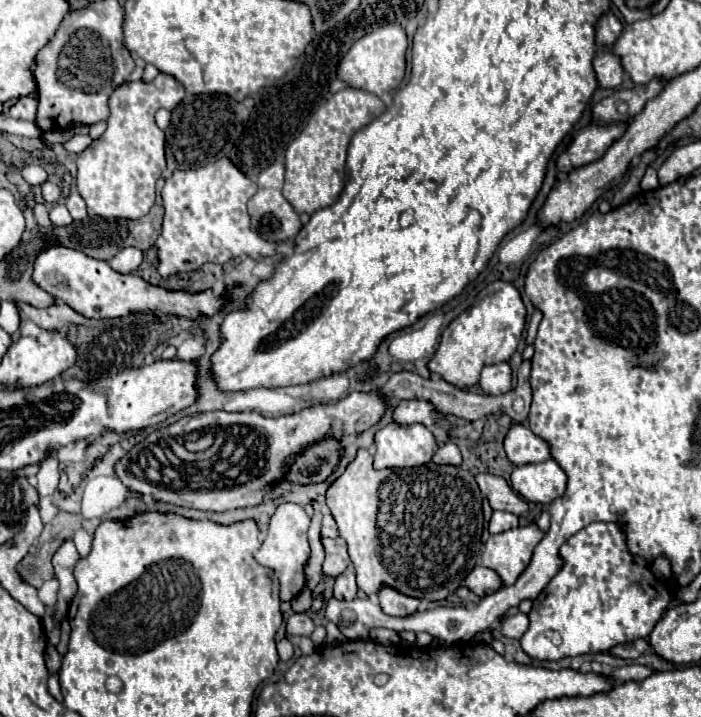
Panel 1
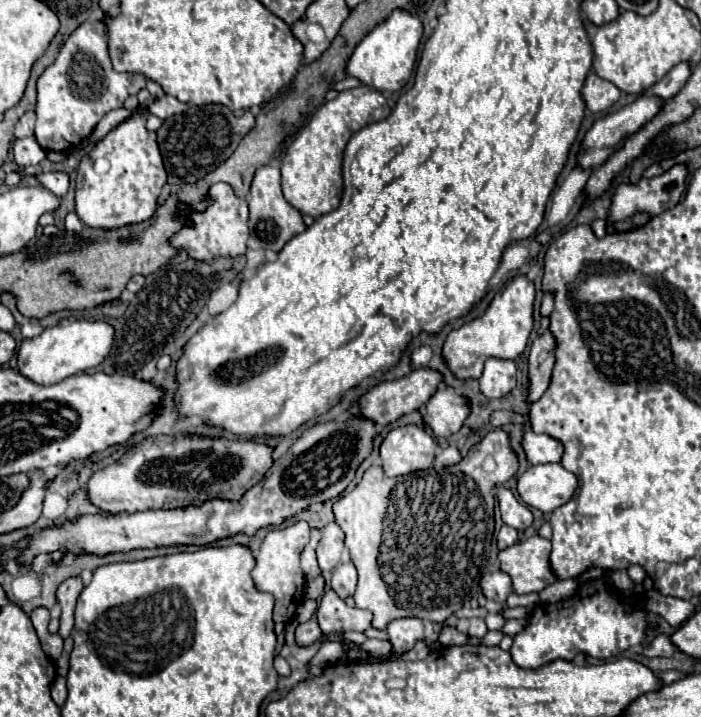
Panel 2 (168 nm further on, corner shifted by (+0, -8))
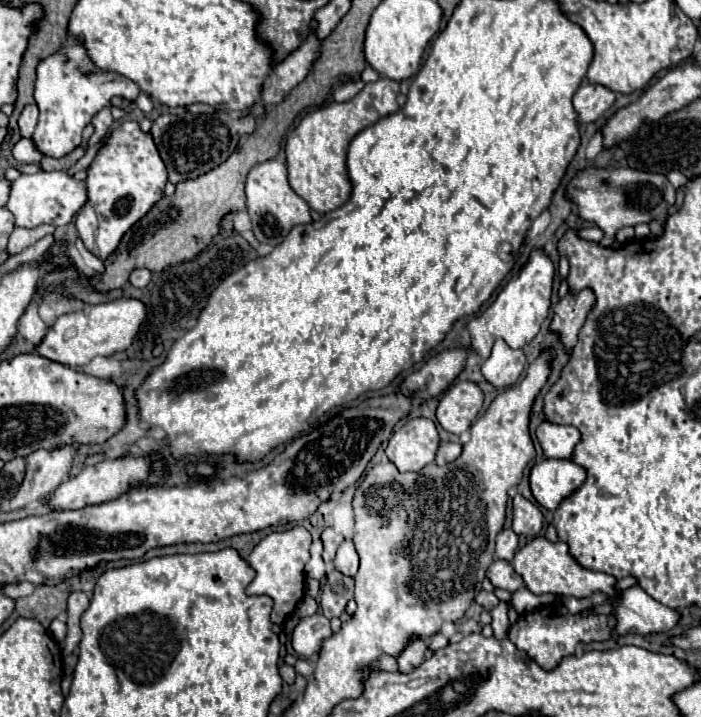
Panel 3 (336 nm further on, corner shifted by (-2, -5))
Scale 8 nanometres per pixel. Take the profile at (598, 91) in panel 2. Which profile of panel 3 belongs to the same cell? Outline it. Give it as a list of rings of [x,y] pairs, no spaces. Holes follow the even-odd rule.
[[[584,83],[574,95],[574,109],[582,123],[596,121],[614,103],[614,91],[604,85]]]

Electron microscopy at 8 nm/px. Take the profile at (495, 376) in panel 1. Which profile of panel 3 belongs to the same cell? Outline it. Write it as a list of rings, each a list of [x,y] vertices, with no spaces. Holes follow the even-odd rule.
[[[498,339],[492,347],[492,355],[482,363],[482,375],[496,389],[508,389],[518,381],[524,363],[526,357],[520,349],[510,349]]]

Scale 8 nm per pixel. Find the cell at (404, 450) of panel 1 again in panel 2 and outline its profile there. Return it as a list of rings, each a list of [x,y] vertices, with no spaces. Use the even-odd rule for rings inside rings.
[[[416,424],[394,428],[380,446],[386,476],[404,476],[410,472],[426,470],[434,462],[436,442]]]

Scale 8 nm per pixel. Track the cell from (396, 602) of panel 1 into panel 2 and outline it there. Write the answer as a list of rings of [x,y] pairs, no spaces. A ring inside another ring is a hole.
[[[400,618],[388,624],[388,640],[392,642],[394,656],[402,656],[404,652],[412,650],[418,640],[424,640],[424,624],[418,618]]]

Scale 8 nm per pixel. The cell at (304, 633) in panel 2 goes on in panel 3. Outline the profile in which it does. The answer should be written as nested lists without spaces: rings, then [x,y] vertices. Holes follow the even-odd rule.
[[[314,613],[310,617],[300,619],[292,633],[292,647],[298,655],[310,657],[320,651],[324,639],[332,635],[330,621],[322,613]]]

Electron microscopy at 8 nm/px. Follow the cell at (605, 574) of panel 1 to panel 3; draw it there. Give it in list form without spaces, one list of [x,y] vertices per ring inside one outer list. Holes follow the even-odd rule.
[[[552,605],[542,611],[522,615],[510,629],[508,639],[528,657],[540,665],[544,671],[550,671],[558,665],[558,661],[566,655],[574,655],[578,643],[592,643],[592,641],[606,641],[614,637],[616,629],[616,615],[572,615],[564,605]]]

